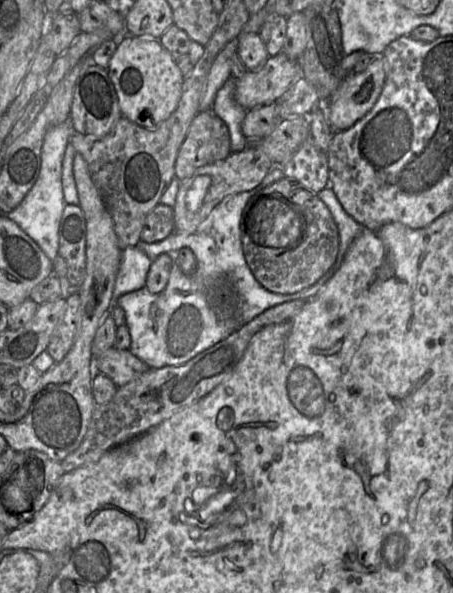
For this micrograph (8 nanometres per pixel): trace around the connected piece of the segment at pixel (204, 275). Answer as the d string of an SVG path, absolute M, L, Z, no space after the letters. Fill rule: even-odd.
M274 166L257 187L232 195L216 206L197 231L192 234L182 234L174 231L159 242L147 243L142 240L138 242L136 247L147 254L152 260L155 260L159 255L164 253L170 254L174 260L167 286L161 293L152 294L144 287L120 296L114 303L114 305L122 308L125 313L125 325L128 327L131 336L130 352L146 363L150 369L182 365L200 352L225 339L239 329L239 326L250 322L267 309L292 300L306 301L308 298L314 296L322 287L322 285L319 286L318 283L315 283L293 294L272 293L264 289L255 280L246 264L240 230L243 210L254 195L269 185L282 180L284 177L285 175L281 166ZM183 247L190 248L197 260L197 268L191 275L184 274L176 263L177 252Z

